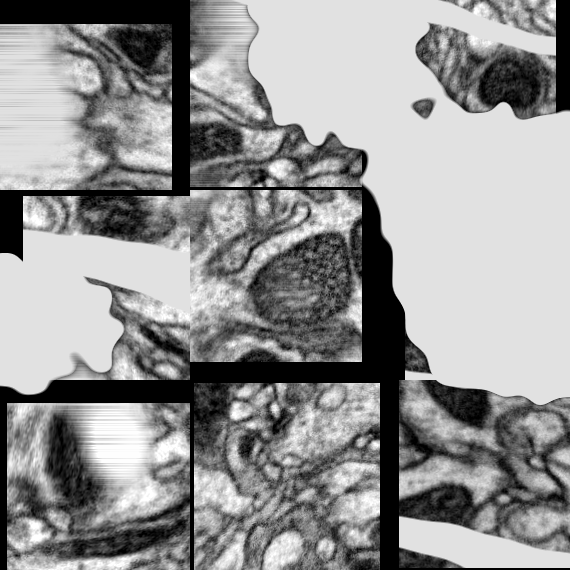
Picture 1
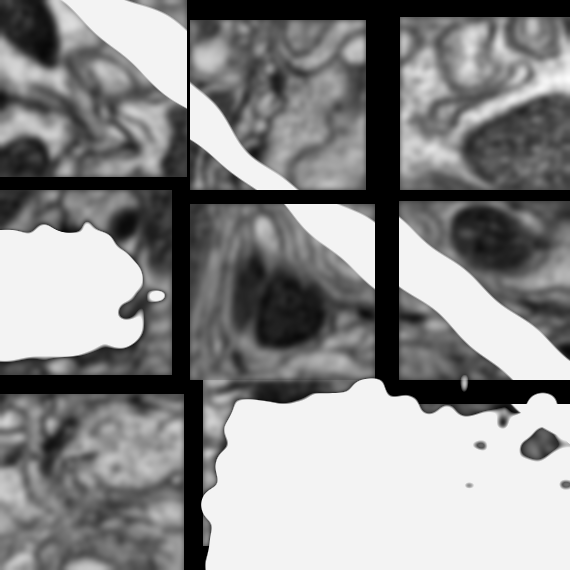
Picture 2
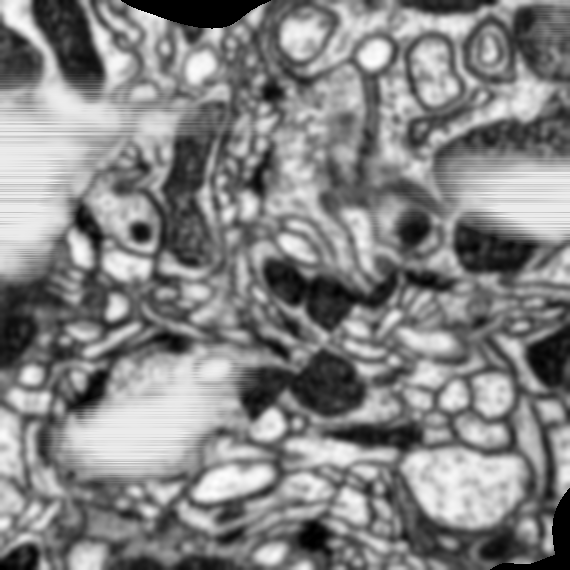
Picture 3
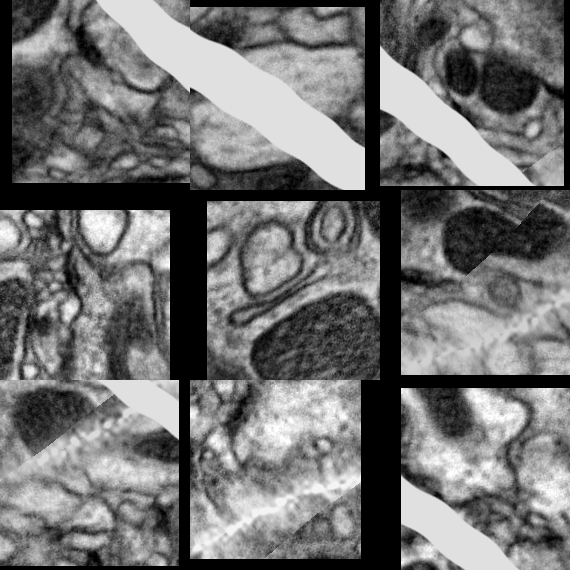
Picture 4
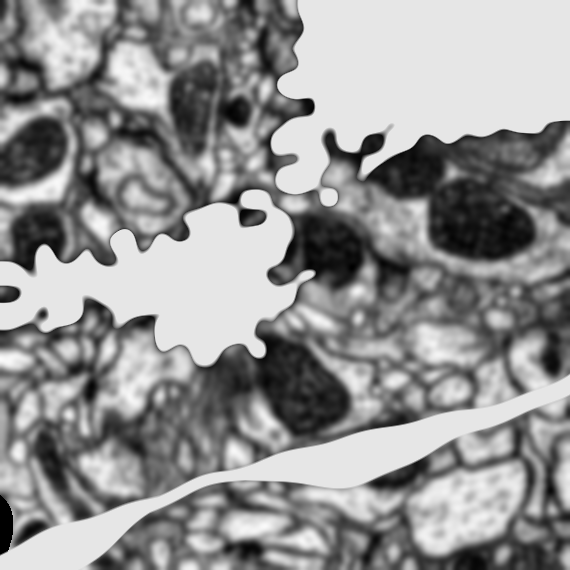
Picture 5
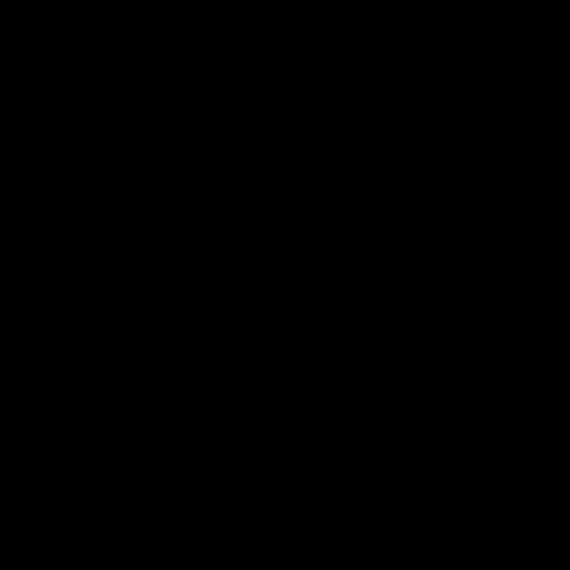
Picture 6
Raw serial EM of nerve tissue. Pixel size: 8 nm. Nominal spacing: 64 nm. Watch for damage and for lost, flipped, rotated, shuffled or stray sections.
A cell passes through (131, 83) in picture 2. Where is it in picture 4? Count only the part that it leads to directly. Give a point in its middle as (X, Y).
(550, 442)

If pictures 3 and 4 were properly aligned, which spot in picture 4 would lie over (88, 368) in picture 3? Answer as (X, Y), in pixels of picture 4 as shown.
(238, 381)

